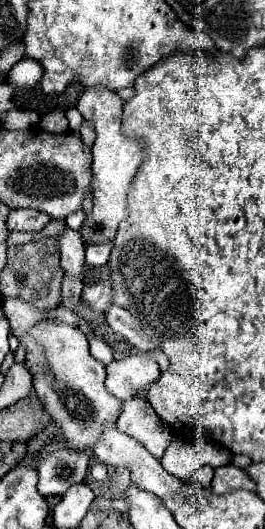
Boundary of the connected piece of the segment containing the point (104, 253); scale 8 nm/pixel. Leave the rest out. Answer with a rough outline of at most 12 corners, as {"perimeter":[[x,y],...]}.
{"perimeter":[[112,243],[88,245],[86,263],[104,267],[110,257]]}

